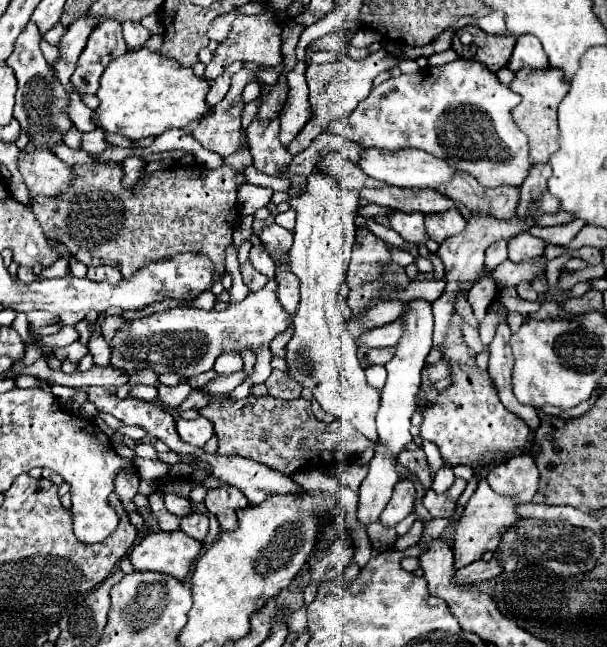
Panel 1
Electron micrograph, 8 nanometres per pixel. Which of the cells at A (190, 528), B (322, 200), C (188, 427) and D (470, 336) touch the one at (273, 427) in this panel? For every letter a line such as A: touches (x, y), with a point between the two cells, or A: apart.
A: apart
B: touches (355, 429)
C: touches (209, 421)
D: apart

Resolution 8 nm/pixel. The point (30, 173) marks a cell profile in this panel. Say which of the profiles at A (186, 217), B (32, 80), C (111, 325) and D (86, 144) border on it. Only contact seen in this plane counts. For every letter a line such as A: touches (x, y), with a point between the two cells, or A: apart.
A: touches (60, 193)
B: touches (43, 149)
C: apart
D: apart

